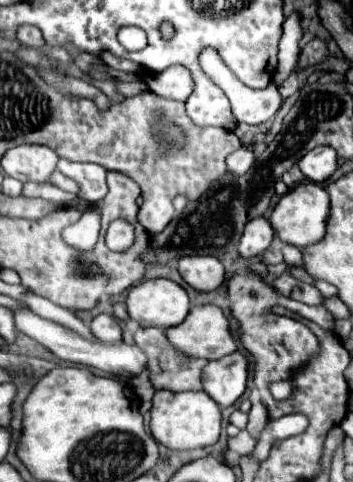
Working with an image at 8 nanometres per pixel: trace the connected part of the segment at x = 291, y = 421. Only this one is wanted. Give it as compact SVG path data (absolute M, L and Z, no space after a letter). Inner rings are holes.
M283 415L279 419L269 419L261 437L259 437L259 441L257 441L257 445L255 445L253 455L259 461L263 461L269 455L269 449L277 439L293 437L293 435L305 431L305 427L307 427L305 415Z

